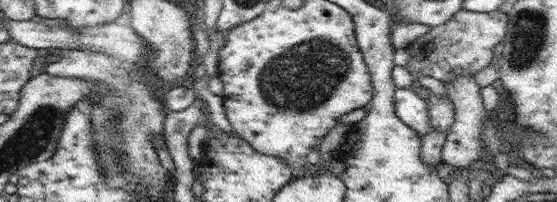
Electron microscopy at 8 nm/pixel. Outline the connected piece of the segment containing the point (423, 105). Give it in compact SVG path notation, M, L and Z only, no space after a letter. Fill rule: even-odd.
M396 88L395 115L405 125L409 125L417 134L424 136L430 132L429 129L429 108L427 101L417 95L411 88Z

